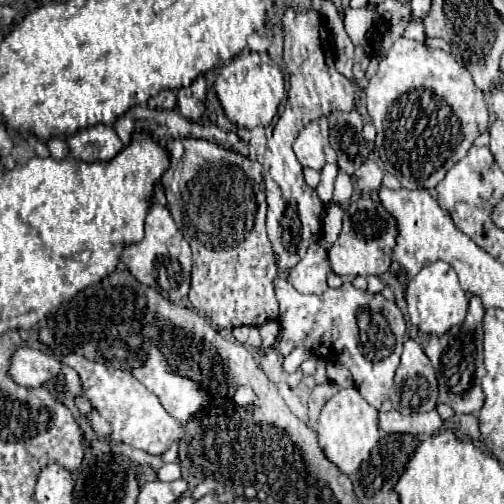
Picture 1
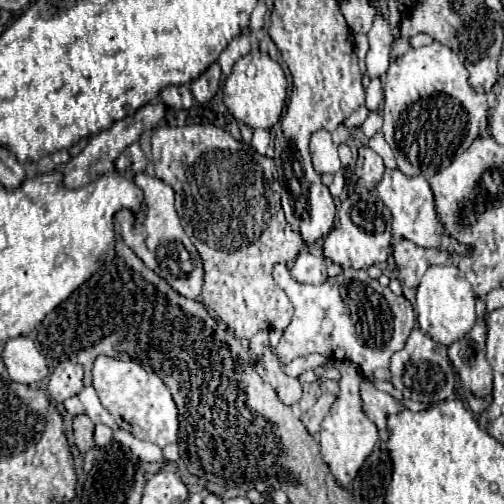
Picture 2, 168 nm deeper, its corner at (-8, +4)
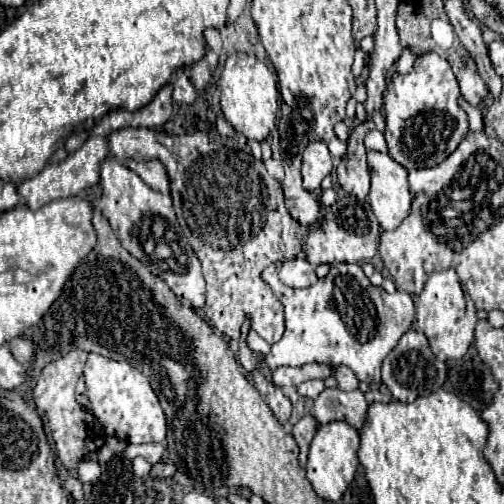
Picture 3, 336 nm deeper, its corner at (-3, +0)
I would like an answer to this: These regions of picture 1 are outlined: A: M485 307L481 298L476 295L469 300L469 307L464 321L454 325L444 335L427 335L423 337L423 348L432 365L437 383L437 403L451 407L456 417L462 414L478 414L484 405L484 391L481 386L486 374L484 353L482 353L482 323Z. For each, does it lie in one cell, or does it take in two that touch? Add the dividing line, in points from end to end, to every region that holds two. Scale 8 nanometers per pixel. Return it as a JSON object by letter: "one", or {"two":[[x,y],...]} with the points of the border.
{"A":"one"}

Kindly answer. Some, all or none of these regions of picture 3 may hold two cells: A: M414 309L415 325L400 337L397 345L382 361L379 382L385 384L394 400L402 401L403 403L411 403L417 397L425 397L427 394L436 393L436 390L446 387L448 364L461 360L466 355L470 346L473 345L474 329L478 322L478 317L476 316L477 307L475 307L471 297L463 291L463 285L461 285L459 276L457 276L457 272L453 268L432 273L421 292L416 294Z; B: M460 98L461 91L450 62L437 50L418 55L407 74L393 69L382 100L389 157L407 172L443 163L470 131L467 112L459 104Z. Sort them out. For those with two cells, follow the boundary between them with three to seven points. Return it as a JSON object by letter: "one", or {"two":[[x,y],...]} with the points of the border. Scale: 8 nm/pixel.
{"A":{"two":[[414,325],[424,335],[432,352],[447,364]]},"B":"one"}

